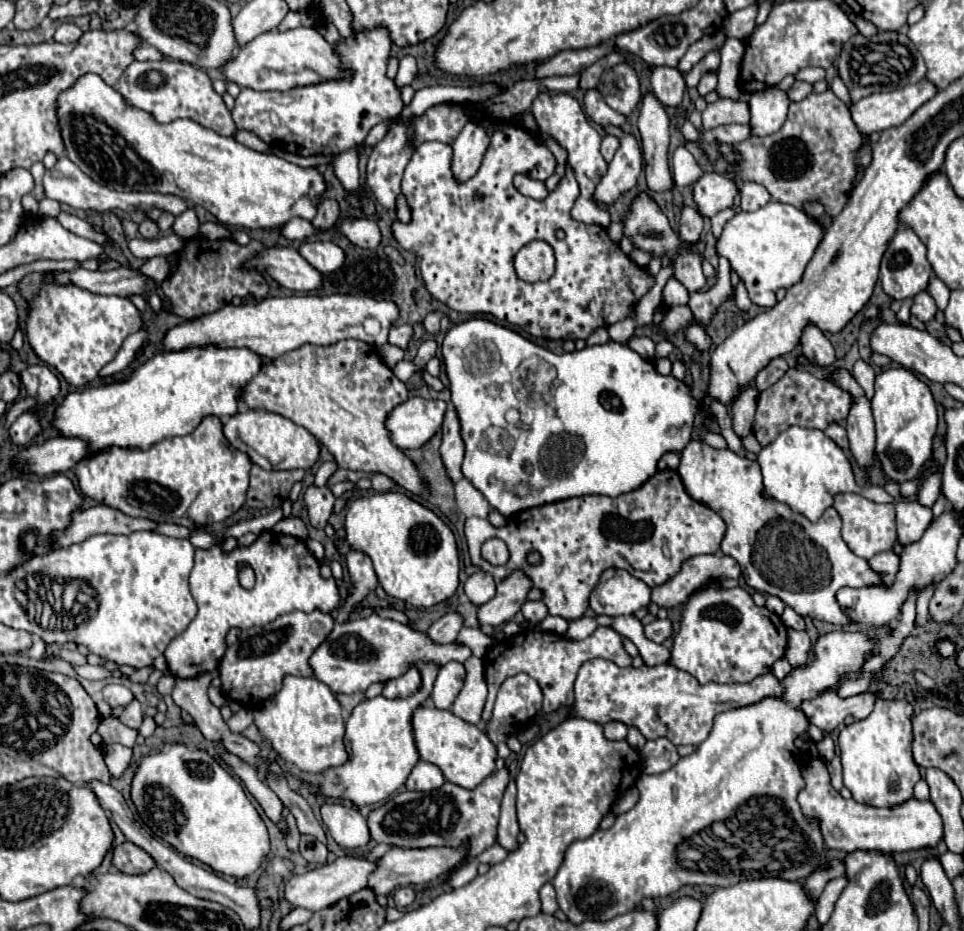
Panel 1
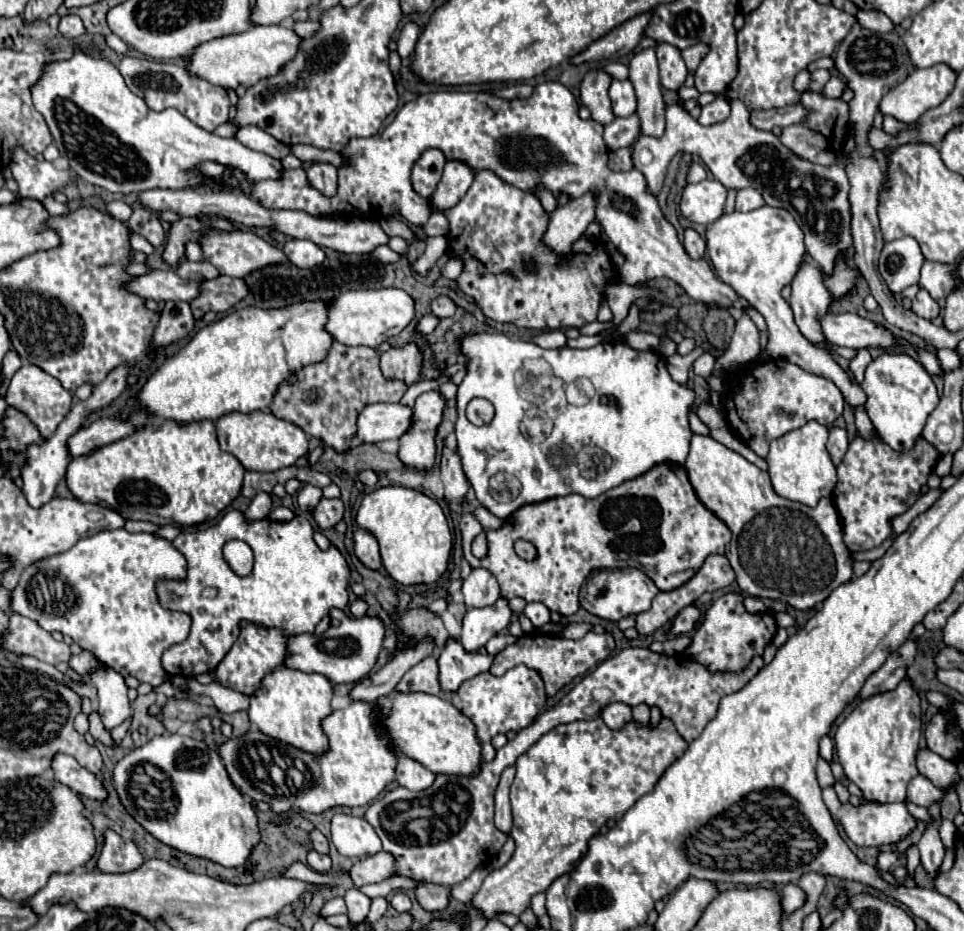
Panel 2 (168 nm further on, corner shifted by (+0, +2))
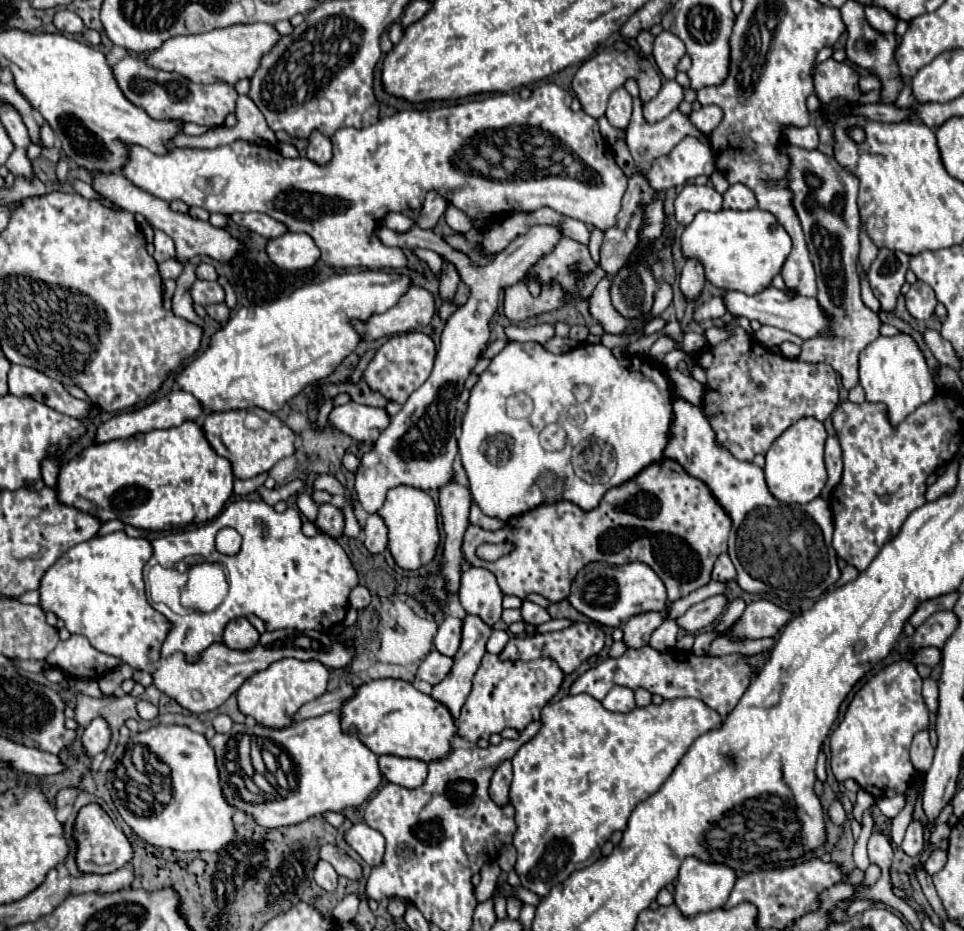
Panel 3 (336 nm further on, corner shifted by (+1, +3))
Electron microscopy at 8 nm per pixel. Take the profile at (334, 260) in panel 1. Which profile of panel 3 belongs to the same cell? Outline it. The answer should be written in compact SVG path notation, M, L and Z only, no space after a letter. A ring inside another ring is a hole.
M292 234L270 238L266 244L268 258L282 270L306 270L320 258L320 250L308 234Z

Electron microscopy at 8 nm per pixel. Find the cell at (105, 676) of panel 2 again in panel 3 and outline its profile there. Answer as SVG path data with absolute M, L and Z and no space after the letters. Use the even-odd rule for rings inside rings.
M96 718L90 722L90 726L82 734L82 748L86 756L96 756L106 750L110 742L110 728L104 718Z

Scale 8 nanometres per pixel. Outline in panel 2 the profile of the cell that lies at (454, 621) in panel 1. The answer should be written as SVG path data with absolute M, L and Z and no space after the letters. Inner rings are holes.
M429 635L423 637L413 647L399 651L385 667L371 673L363 681L359 681L353 687L349 697L355 701L377 701L377 699L389 695L391 691L395 691L395 685L403 677L403 673L409 671L419 661L423 661L425 657L429 657L433 653L433 649L435 649L435 639Z

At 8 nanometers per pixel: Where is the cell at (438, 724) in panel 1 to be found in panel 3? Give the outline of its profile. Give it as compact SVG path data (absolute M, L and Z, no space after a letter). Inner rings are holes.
M394 678L360 684L356 696L344 700L344 708L340 708L340 724L344 732L354 734L374 754L394 754L424 762L446 756L450 752L450 738L456 736L454 718L442 704L418 692L410 682Z

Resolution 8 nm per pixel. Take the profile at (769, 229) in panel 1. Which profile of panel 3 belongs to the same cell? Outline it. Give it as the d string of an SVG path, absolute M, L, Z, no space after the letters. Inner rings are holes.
M760 208L746 212L698 212L684 228L680 244L684 258L698 260L704 266L704 276L712 286L720 290L738 290L744 294L756 294L768 288L772 278L780 274L782 264L792 248L792 240L786 230L770 212Z

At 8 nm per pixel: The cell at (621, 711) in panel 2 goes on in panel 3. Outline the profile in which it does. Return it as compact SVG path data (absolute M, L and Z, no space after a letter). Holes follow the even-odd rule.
M614 686L606 698L602 700L604 708L610 710L610 712L630 712L636 708L636 702L634 702L634 692L630 688L624 688L624 686Z

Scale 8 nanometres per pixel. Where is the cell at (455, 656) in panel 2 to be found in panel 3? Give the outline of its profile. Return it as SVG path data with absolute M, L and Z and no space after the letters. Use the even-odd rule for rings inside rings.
M446 616L438 628L434 646L438 652L446 656L454 656L460 648L460 638L462 638L462 618Z

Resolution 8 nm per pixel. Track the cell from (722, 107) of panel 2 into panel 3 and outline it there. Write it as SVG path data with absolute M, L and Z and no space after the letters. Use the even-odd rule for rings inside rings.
M702 106L698 112L692 112L688 118L694 124L694 128L698 128L704 134L710 134L722 120L722 110L718 106Z

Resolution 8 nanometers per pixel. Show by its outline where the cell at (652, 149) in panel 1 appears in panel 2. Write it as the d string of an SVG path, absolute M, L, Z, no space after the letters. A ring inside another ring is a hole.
M645 49L631 59L629 79L637 93L637 115L641 121L641 133L649 137L661 137L661 133L665 133L665 103L655 49Z

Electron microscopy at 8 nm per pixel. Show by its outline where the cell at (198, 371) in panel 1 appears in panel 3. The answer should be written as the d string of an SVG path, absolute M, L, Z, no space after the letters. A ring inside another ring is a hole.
M382 270L344 272L330 276L320 284L302 286L280 300L262 306L238 308L232 312L230 322L212 336L210 348L202 352L190 366L186 366L176 382L182 390L194 394L204 404L206 414L250 408L278 412L306 386L328 378L338 368L338 364L356 350L356 346L362 342L362 334L358 334L352 326L354 320L368 320L372 314L390 310L400 302L410 286L412 278L406 274L390 274Z

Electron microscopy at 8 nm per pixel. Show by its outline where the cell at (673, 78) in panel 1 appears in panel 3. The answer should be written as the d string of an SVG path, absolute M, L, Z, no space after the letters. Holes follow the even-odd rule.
M662 30L662 32L656 36L652 56L654 56L656 66L658 66L658 70L662 72L664 78L674 80L674 76L676 76L676 64L678 64L678 60L680 60L684 54L686 54L684 42L682 42L676 34L672 34L672 32L668 32L668 30Z

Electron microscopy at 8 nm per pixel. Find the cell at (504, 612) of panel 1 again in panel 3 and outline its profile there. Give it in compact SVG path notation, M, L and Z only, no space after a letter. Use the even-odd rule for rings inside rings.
M466 616L462 624L462 644L454 656L452 672L434 686L432 698L444 704L454 718L460 716L464 700L472 690L472 676L486 652L486 640L492 628L486 626L478 616Z

